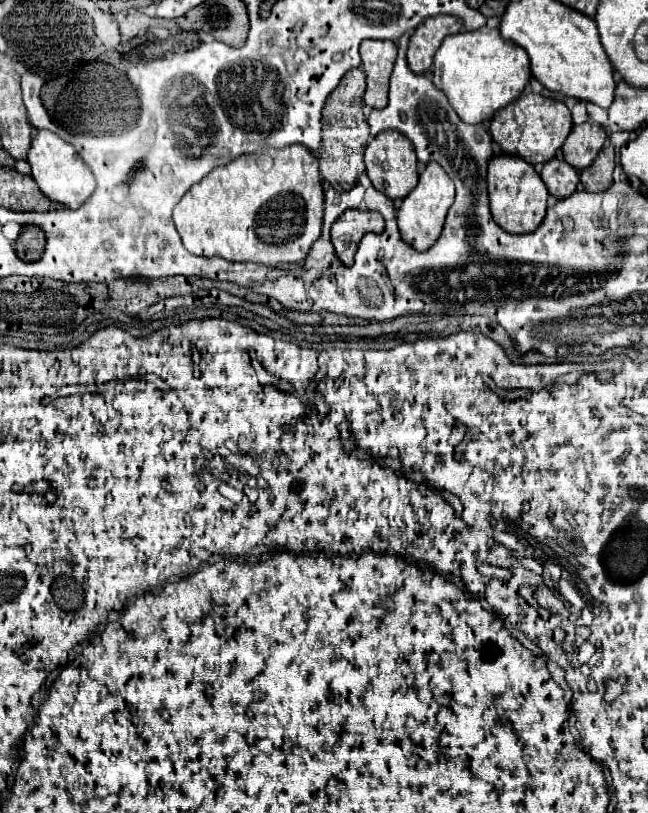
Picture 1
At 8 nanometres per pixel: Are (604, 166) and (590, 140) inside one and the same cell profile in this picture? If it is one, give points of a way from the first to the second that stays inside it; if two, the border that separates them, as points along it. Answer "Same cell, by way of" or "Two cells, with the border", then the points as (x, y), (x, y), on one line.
Two cells, with the border (579, 171), (589, 168), (594, 163), (594, 160), (597, 159), (598, 154), (602, 151), (602, 148), (605, 147), (605, 143), (609, 141)

